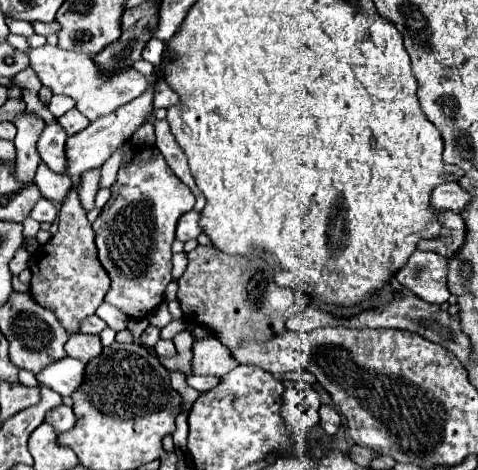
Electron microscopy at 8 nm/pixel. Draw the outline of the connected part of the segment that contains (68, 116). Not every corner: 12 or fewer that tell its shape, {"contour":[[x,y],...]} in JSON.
{"contour":[[77,109],[59,119],[67,135],[75,135],[89,125]]}

